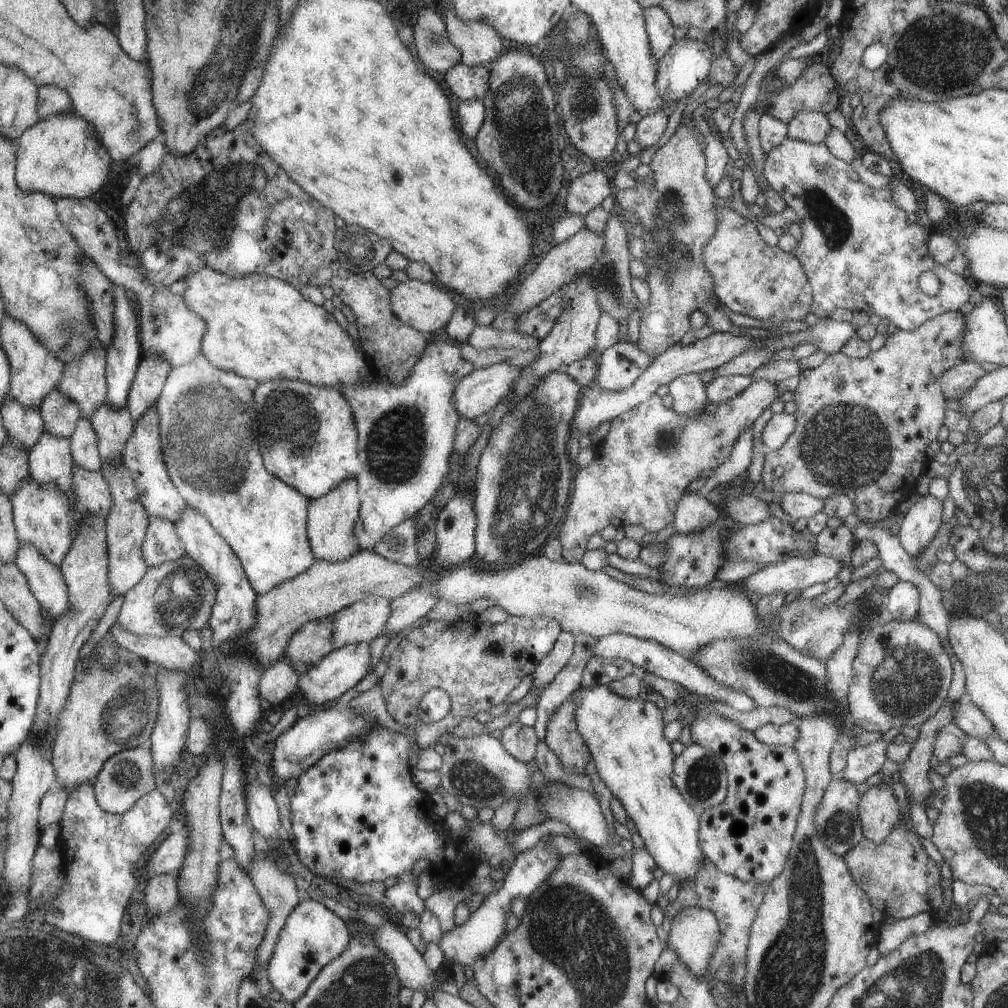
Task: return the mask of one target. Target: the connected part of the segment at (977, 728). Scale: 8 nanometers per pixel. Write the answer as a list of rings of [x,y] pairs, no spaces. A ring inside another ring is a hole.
[[[968,699],[953,702],[953,712],[955,712],[953,723],[965,735],[979,738],[981,741],[989,736],[991,738],[997,736],[997,732],[989,724],[989,720]]]

